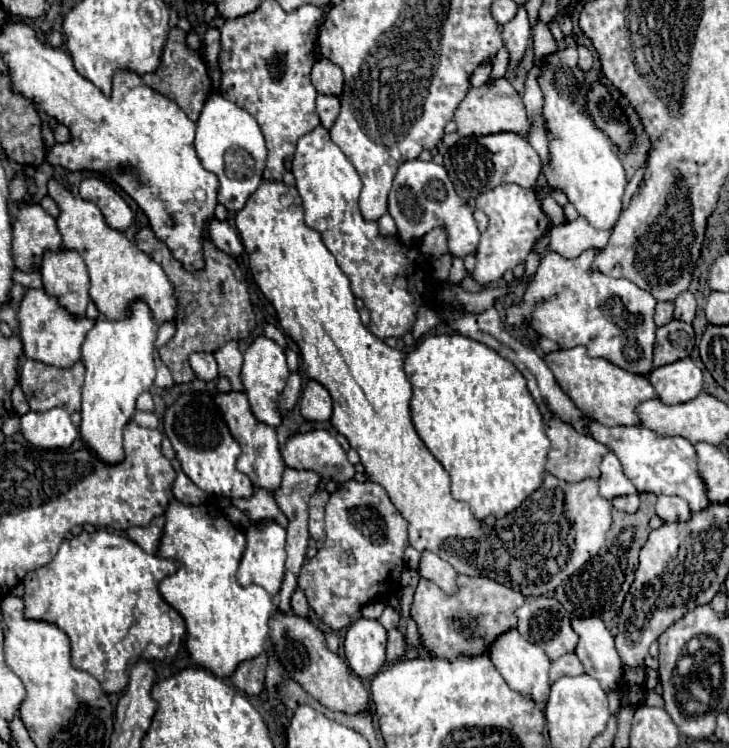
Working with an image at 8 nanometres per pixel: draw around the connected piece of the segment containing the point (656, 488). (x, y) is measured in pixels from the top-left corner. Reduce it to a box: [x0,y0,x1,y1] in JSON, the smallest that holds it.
[590,422,712,512]

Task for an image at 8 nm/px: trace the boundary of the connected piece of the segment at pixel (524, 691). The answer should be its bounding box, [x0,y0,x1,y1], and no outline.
[488,630,552,704]

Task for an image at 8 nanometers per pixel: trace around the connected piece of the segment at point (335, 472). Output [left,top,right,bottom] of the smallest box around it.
[282,430,354,484]

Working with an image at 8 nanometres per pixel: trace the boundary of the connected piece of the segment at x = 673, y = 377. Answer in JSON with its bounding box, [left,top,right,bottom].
[648,358,702,404]

